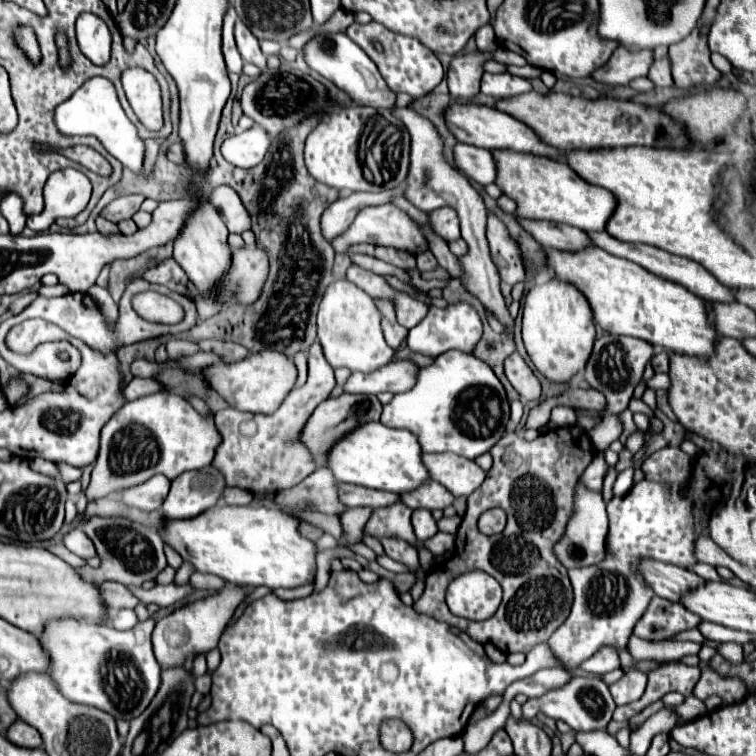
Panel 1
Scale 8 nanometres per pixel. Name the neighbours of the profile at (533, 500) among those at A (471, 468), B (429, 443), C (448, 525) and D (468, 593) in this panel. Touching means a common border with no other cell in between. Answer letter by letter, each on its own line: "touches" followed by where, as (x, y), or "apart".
A: touches (479, 485)
B: touches (497, 441)
C: touches (458, 526)
D: touches (465, 617)

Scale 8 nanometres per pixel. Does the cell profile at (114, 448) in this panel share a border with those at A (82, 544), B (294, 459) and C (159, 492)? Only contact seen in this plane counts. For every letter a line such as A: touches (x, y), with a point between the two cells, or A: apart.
A: apart
B: touches (220, 435)
C: touches (146, 481)

